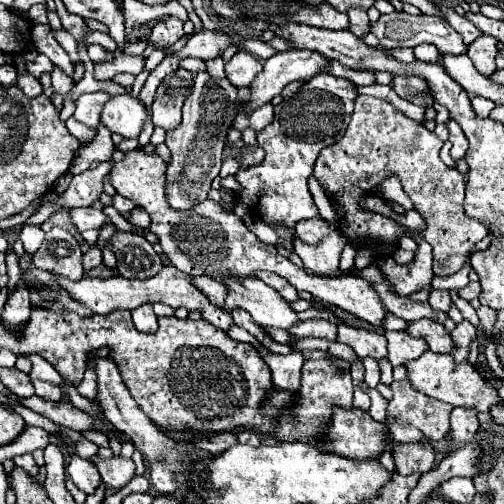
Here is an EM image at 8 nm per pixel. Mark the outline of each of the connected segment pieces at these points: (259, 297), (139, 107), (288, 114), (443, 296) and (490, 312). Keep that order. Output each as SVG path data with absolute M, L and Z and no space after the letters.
M258 277L252 279L230 279L224 283L228 287L226 307L244 307L252 319L262 327L290 329L298 325L298 313L290 303L284 301L272 287L264 285Z
M112 95L100 113L100 121L104 127L108 127L112 133L120 133L122 137L138 137L142 123L146 119L144 105L128 95Z
M320 73L274 107L274 121L258 133L258 145L266 153L264 161L252 165L252 169L238 169L236 173L242 185L242 193L236 193L236 199L244 201L256 219L294 229L296 221L318 215L308 191L308 177L320 151L344 137L356 95L358 91L352 81Z
M432 289L428 303L430 303L434 309L438 309L438 311L448 313L448 309L450 309L450 305L452 305L452 301L450 301L450 291L436 291L436 289Z
M481 305L476 313L479 317L479 320L485 330L485 338L487 341L491 340L491 331L496 321L496 311L493 309Z

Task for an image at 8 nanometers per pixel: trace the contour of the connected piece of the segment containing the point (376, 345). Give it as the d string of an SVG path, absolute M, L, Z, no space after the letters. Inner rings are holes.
M342 323L338 327L338 341L352 347L358 357L368 357L368 355L374 359L386 357L386 337L378 331L356 329Z

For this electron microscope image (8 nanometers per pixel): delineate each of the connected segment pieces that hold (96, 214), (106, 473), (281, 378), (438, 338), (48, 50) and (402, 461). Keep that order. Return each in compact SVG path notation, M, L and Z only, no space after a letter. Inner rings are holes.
M84 207L84 209L72 209L72 223L78 227L78 231L86 229L100 229L106 223L106 215L102 209L96 207Z
M98 455L96 457L90 457L90 461L98 467L100 475L102 475L102 481L108 485L108 487L114 487L114 489L122 489L130 483L130 479L134 477L134 461L132 459L122 459L122 457L112 457L112 459L100 459Z
M260 353L264 361L268 363L272 371L274 387L278 389L300 389L300 367L304 365L302 353L290 353L290 355L276 355L276 353Z
M428 319L412 321L412 323L408 323L406 331L412 337L422 337L430 345L430 351L434 351L434 353L450 353L454 349L452 337L446 333L444 325L440 325L436 321L428 321Z
M36 23L34 29L32 29L32 41L34 41L34 47L38 49L38 53L44 53L54 65L62 67L68 75L72 75L74 65L72 65L68 53L66 53L66 51L60 47L60 43L54 39L54 33L52 33L50 25Z
M394 443L392 457L394 457L396 473L400 475L410 475L414 471L426 473L434 467L434 461L436 461L436 453L430 443L420 443L420 445Z

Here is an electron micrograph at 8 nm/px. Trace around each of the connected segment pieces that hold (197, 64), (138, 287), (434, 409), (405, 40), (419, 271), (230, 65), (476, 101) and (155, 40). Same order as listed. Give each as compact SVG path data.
M188 57L188 59L182 59L180 61L180 67L184 67L186 71L190 71L190 73L198 73L198 71L206 71L206 63L204 61L200 61L200 59L192 59L192 57Z
M164 265L160 269L158 275L154 277L148 277L148 279L124 279L120 275L114 275L114 277L108 277L108 279L100 279L100 277L82 277L80 281L68 281L68 277L58 277L58 275L52 275L56 279L56 283L60 285L60 289L64 289L74 301L78 301L80 305L92 309L92 313L100 313L100 315L108 315L116 309L136 309L140 307L142 303L164 303L164 305L170 305L174 309L178 307L186 307L188 311L200 311L202 319L216 325L218 329L222 331L228 331L234 323L232 319L232 313L214 305L194 283L192 283L192 275L188 273L182 273L178 271L176 267L172 265Z
M408 379L394 381L390 389L394 397L388 403L388 425L414 425L432 441L446 437L450 431L452 405L424 397L420 391L412 389L412 383Z
M392 11L388 15L380 15L378 21L370 23L370 33L374 33L384 49L396 49L396 47L416 47L420 43L434 43L440 53L452 53L462 55L466 53L466 45L462 43L462 37L438 15L410 15L406 11Z
M414 237L418 243L418 251L412 263L398 265L392 257L382 257L378 261L380 271L384 277L394 285L398 295L410 295L420 289L430 289L434 271L432 271L432 247L422 241L420 237Z
M236 51L234 57L226 63L226 79L236 87L250 87L252 79L260 73L264 61L248 51Z
M472 97L472 107L474 107L474 111L476 111L478 117L488 117L490 111L494 109L492 101L488 101L484 97Z
M174 16L167 17L160 21L153 29L150 35L151 45L142 53L142 57L147 59L152 51L157 48L169 47L177 42L183 35L184 22Z

